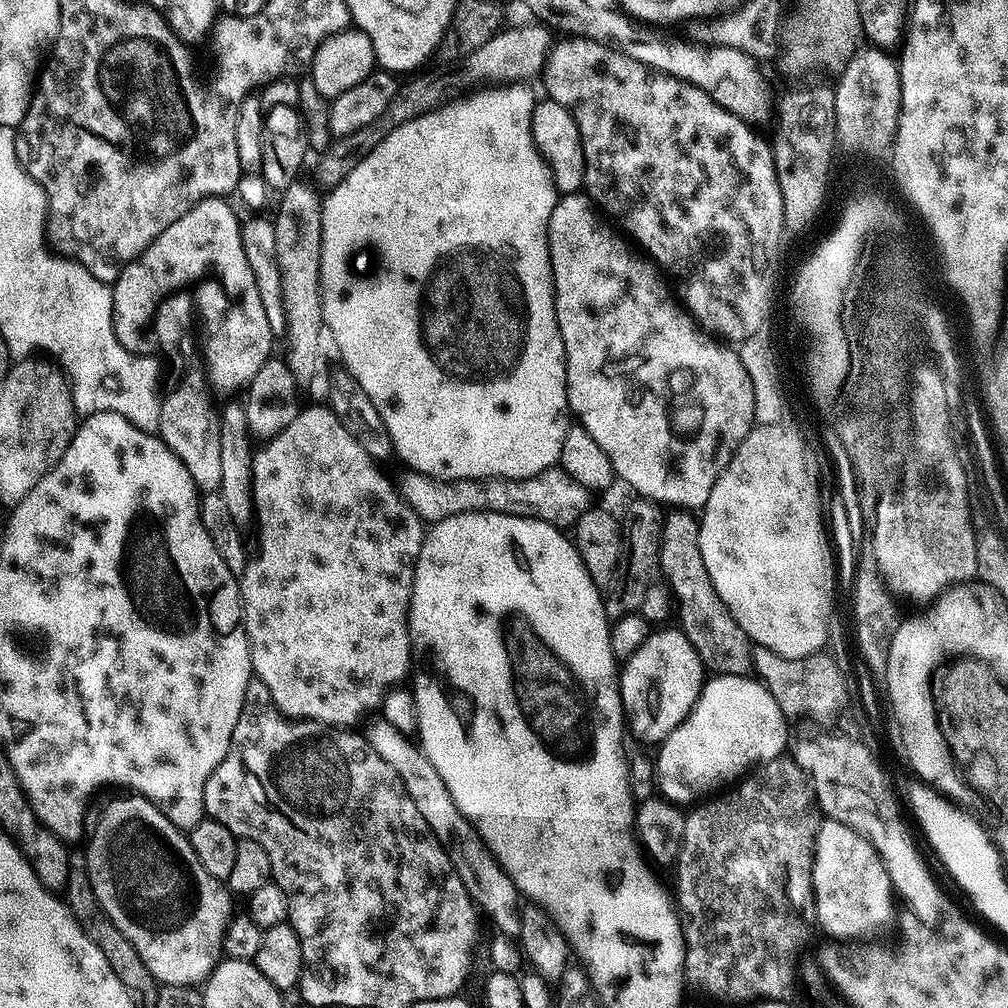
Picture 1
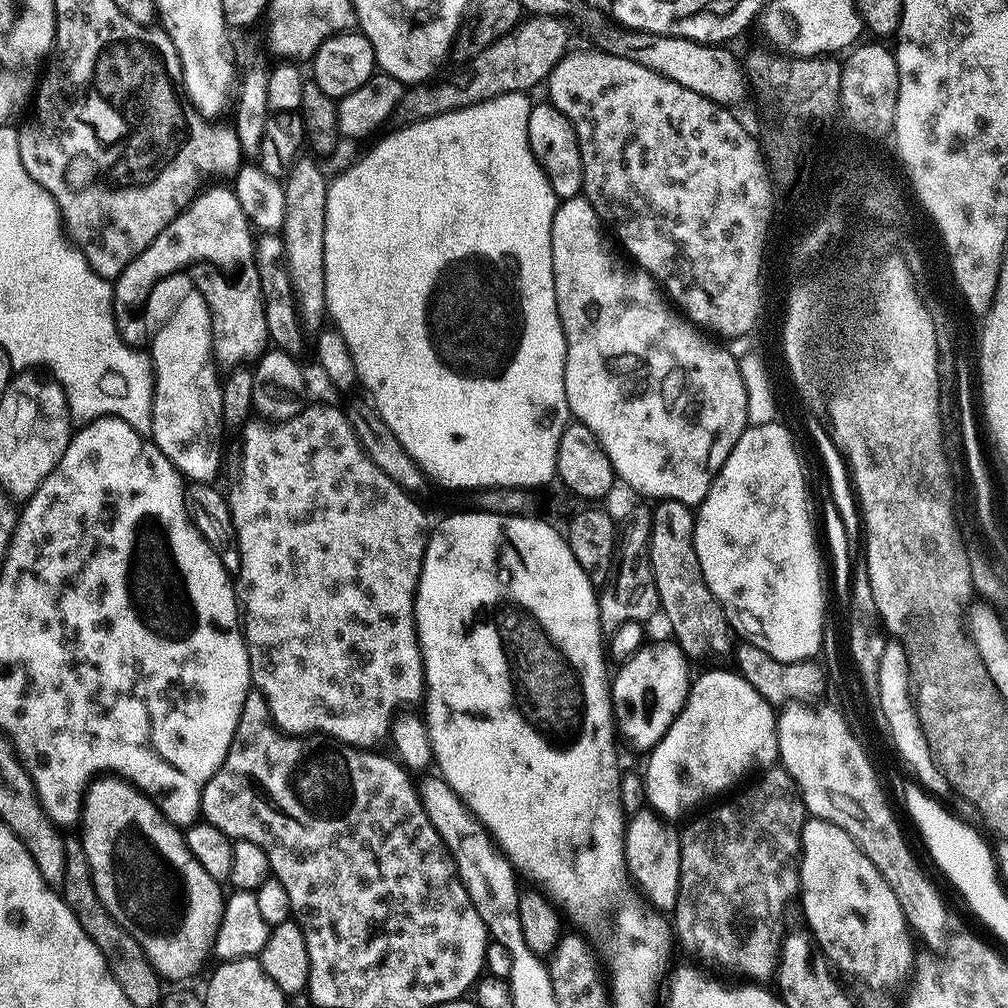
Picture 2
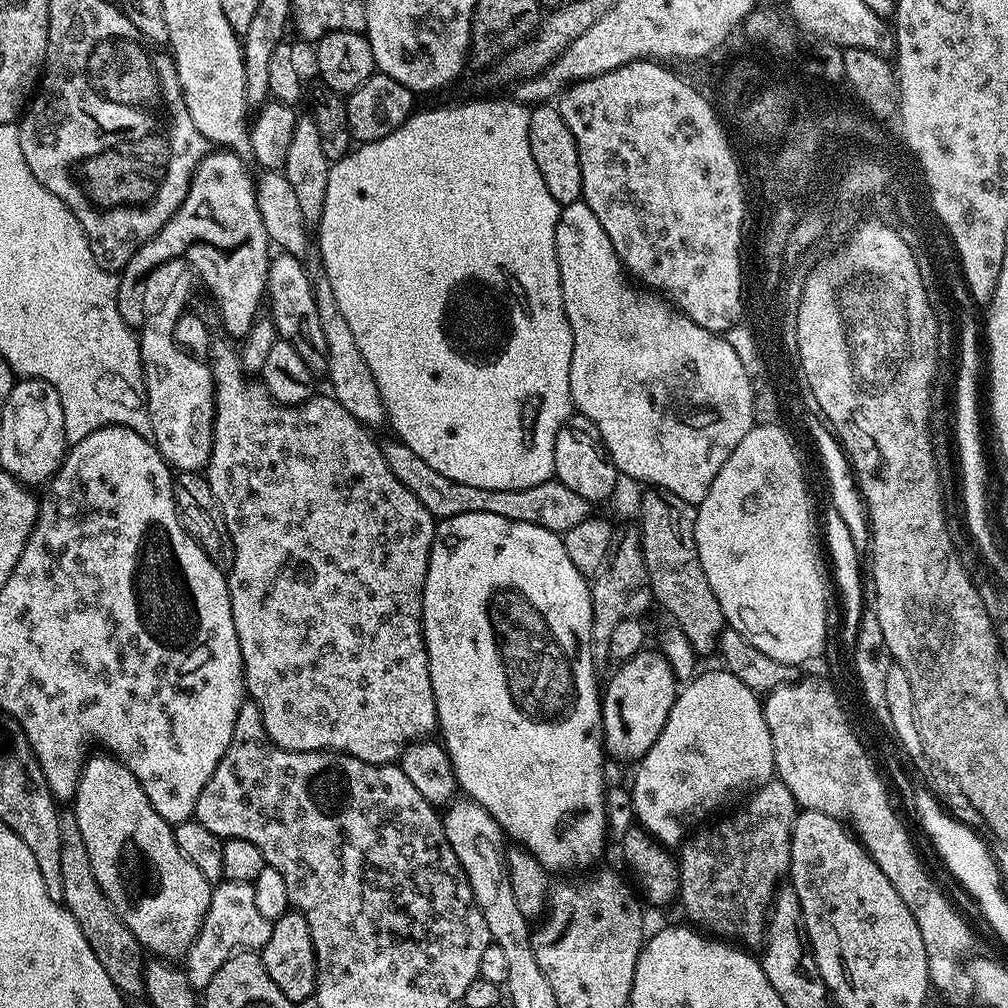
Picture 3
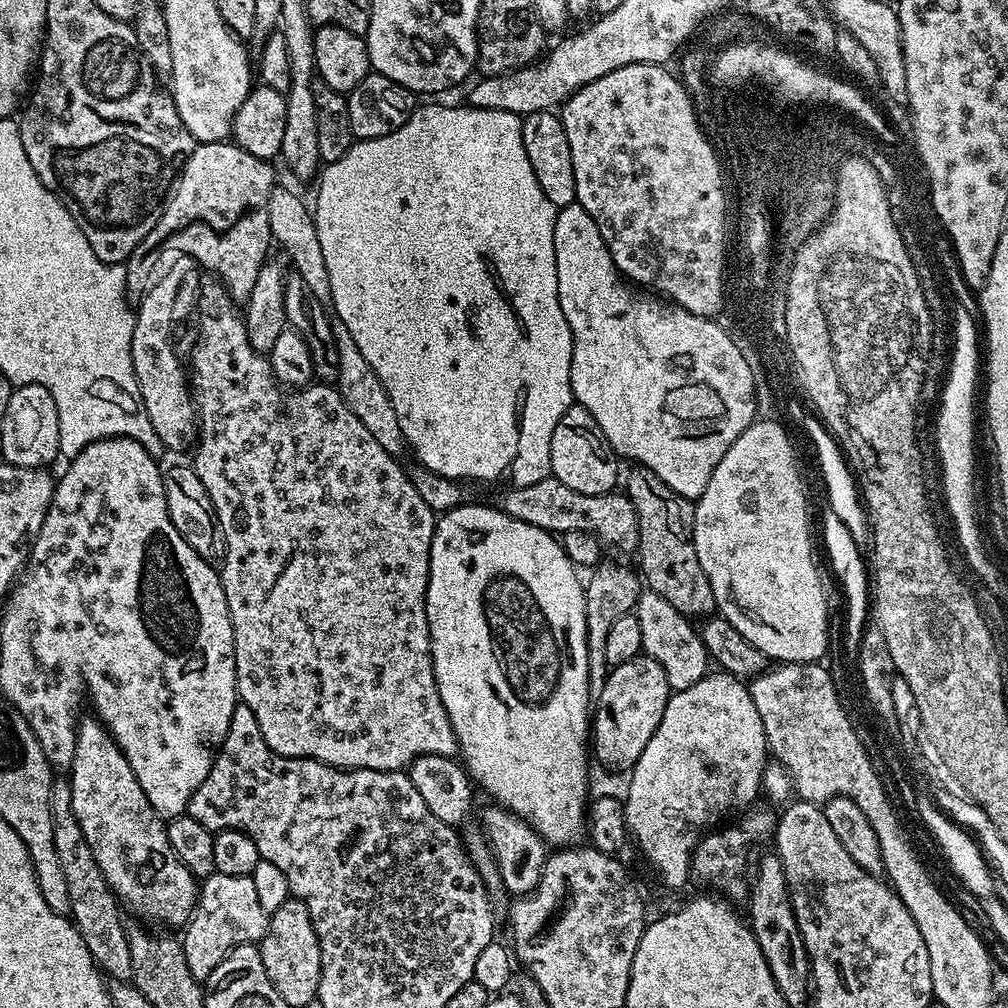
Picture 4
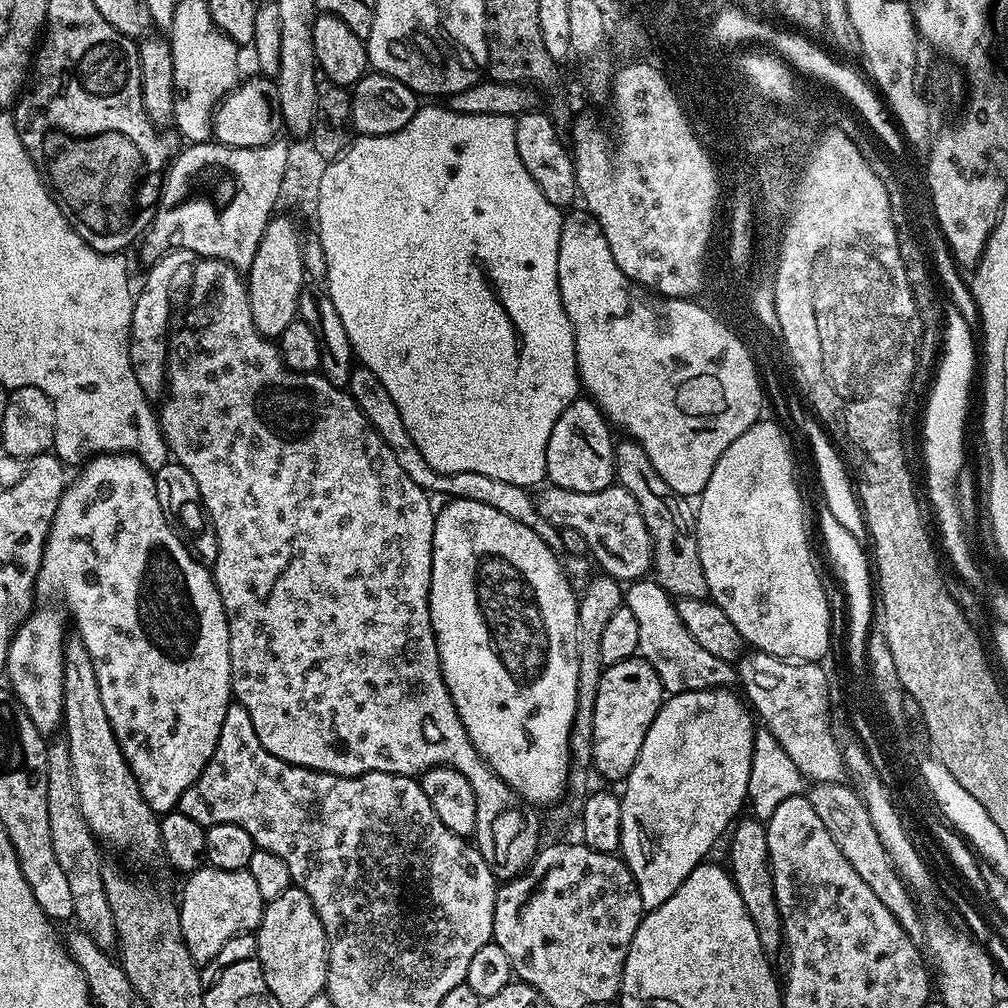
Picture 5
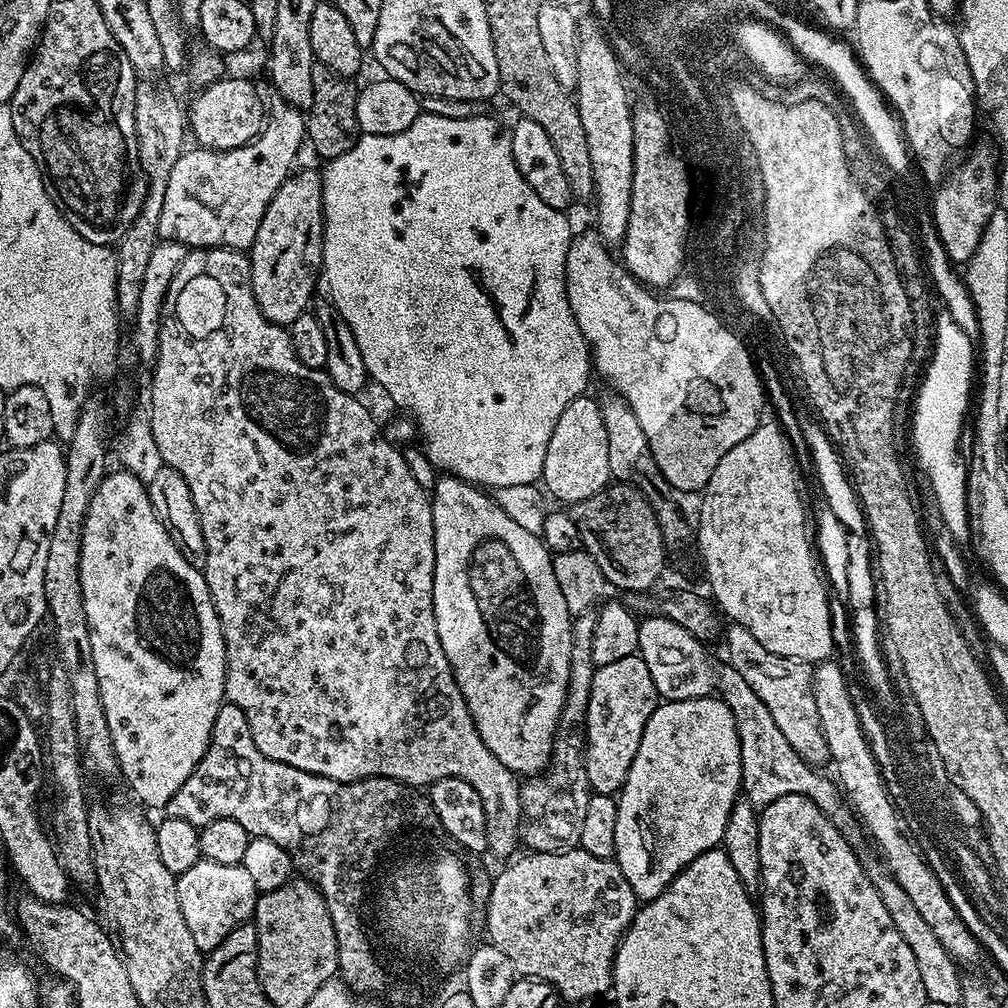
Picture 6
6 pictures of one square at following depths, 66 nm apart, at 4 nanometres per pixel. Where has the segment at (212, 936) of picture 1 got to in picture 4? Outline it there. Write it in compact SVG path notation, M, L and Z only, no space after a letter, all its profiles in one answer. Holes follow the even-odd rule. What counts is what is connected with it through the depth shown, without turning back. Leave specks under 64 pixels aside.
M89 714L85 720L83 717L76 725L70 783L74 818L78 818L78 826L82 826L82 834L86 834L86 843L90 846L90 854L94 854L94 862L98 862L98 870L102 870L117 901L127 911L129 908L137 916L133 916L137 921L147 922L152 926L165 924L168 927L165 929L168 930L183 929L196 908L197 877L192 876L190 870L182 866L178 854L174 854L174 846L170 846L168 826L164 817L157 814L154 806L150 806L150 798L142 794L142 786L138 786L138 778L130 762L126 762L122 750L116 745L116 739L95 715Z

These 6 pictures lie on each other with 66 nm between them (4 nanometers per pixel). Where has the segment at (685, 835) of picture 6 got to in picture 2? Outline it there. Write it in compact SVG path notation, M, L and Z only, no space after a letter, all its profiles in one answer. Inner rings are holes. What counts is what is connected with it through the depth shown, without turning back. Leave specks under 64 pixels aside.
M704 670L700 677L691 681L688 700L684 709L674 718L670 730L647 753L648 765L642 771L644 798L647 807L665 821L683 821L687 812L695 813L699 804L712 800L732 788L743 776L759 773L777 763L780 751L776 737L777 709L769 704L750 682L746 682L735 670Z

